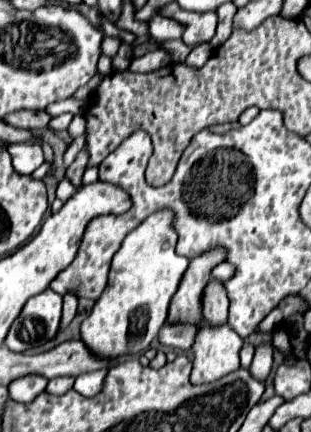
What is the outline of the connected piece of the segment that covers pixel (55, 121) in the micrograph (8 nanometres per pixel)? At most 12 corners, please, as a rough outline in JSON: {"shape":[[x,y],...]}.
{"shape":[[72,113],[52,117],[50,129],[64,131],[68,129]]}

